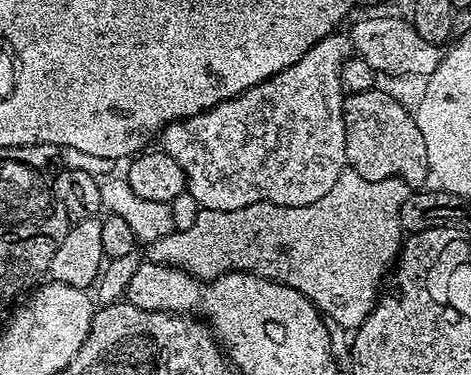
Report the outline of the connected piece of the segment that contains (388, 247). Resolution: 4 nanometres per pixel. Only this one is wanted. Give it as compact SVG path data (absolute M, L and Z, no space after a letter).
M344 169L341 177L337 177L337 185L333 185L321 201L313 201L313 205L282 207L272 203L254 203L245 209L232 211L199 209L189 229L173 230L167 236L146 244L145 259L149 263L178 267L200 281L210 281L230 271L247 271L275 283L284 283L301 292L336 328L344 327L347 333L351 333L362 325L365 317L371 315L396 262L405 238L403 226L399 224L399 210L401 205L405 205L408 194L407 184L400 179L365 181L365 177L356 171Z

